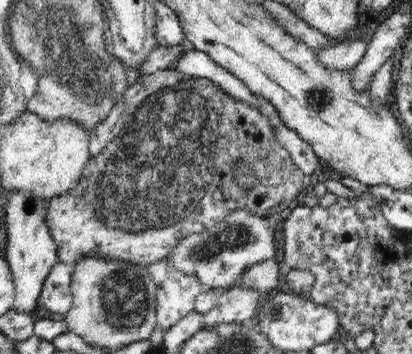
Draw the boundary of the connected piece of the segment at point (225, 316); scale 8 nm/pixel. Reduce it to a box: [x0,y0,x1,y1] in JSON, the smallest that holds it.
[202,286,259,330]

